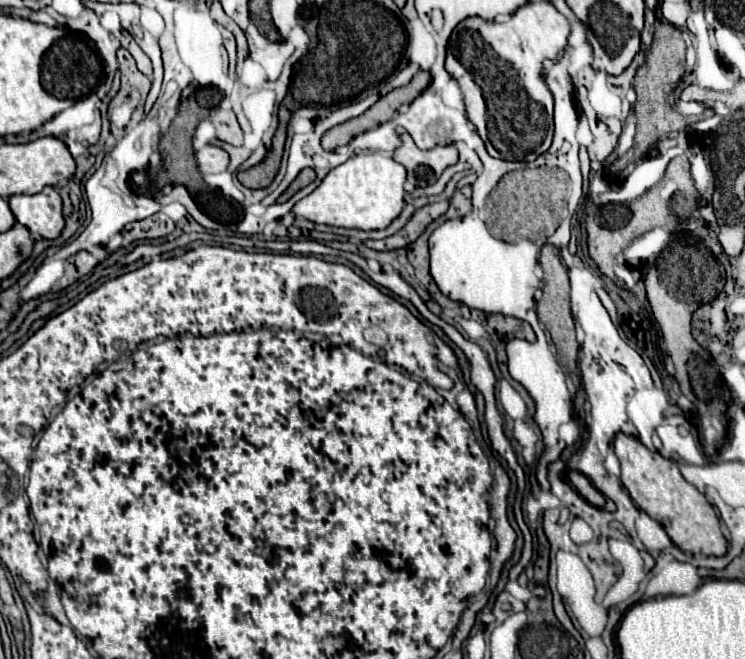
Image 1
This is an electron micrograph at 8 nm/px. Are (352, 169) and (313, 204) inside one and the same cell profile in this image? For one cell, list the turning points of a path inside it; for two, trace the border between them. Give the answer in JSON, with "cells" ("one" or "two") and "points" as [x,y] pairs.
{"cells":"one","points":[[347,189]]}

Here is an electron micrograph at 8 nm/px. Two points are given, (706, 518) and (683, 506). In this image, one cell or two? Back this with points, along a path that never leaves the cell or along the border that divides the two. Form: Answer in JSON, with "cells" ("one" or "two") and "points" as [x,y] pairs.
{"cells":"one","points":[[694,510]]}

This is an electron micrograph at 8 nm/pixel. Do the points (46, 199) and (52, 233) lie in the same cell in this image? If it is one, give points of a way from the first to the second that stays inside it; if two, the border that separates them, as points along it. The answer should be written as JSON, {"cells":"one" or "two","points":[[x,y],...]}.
{"cells":"one","points":[[42,218]]}

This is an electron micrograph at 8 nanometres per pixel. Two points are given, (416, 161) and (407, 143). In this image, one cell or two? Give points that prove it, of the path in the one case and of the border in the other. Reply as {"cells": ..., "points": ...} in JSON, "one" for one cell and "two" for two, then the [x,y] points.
{"cells":"one","points":[[410,152]]}

